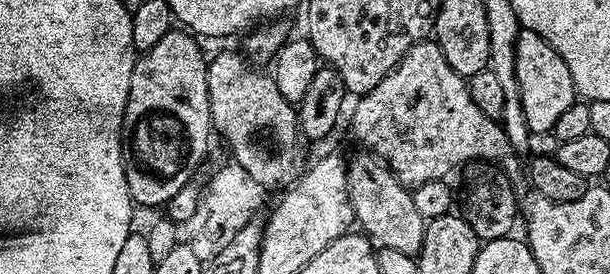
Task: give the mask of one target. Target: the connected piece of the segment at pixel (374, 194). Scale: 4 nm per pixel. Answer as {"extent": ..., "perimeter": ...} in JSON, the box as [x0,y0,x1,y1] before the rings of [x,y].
{"extent":[346,151,426,257],"perimeter":[[[367,151],[359,152],[353,155],[352,161],[350,157],[346,165],[348,202],[352,204],[355,224],[373,246],[416,257],[422,247],[426,222],[414,208],[411,192],[394,176],[387,163]]]}

